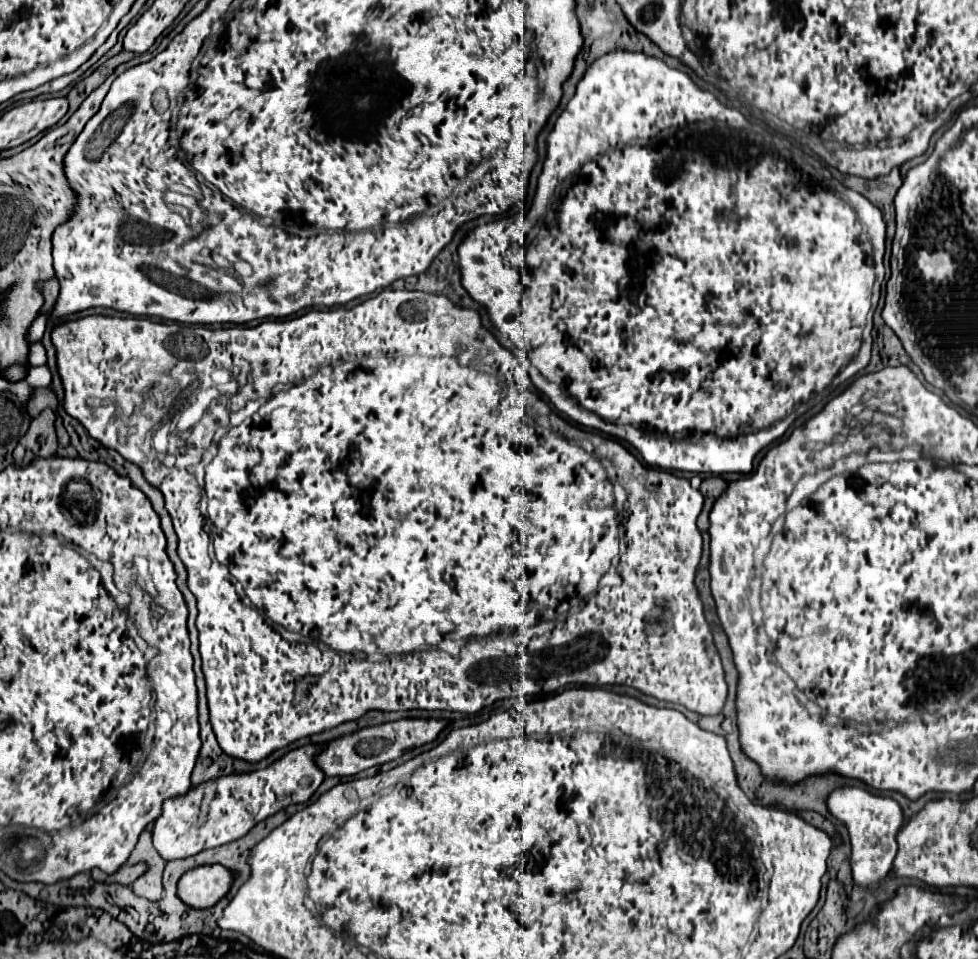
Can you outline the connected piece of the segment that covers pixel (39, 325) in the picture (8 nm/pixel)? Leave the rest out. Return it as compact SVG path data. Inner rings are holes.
M38 317L38 319L34 319L34 323L30 325L30 331L28 331L28 339L30 339L30 343L36 343L36 341L40 341L42 339L42 335L44 335L44 329L46 329L46 321L48 321L48 317Z

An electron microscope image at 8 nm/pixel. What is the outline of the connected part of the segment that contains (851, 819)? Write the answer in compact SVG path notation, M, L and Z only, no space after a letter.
M842 787L836 789L828 797L830 813L842 821L852 839L852 873L854 881L860 887L874 889L878 887L878 881L886 877L886 873L892 869L892 861L896 857L896 835L904 823L902 809L894 799L886 799L880 795L872 795L866 789L854 789L854 787Z

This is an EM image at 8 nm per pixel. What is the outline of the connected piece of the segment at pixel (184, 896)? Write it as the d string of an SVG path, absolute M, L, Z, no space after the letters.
M202 865L184 873L178 881L178 897L194 909L216 905L230 889L232 873L222 865Z

